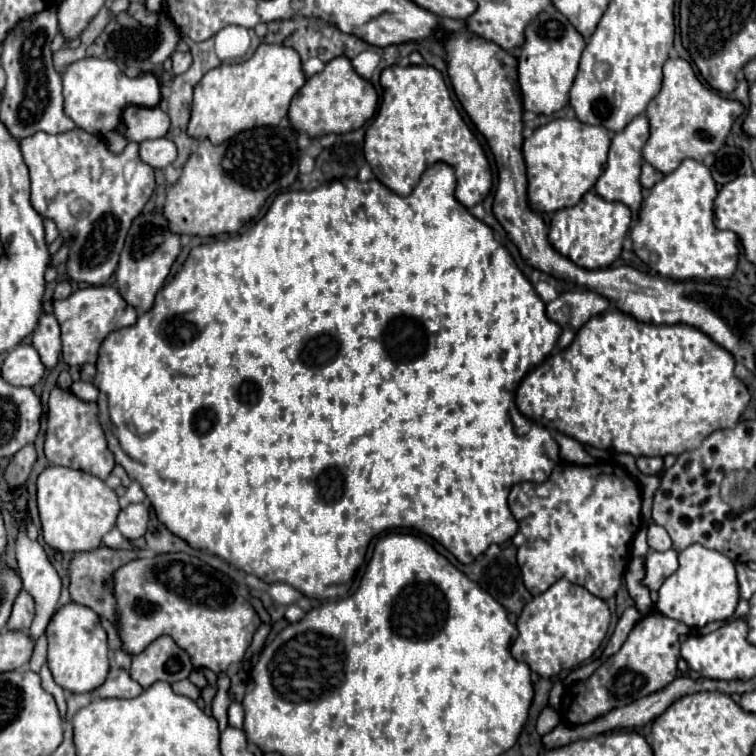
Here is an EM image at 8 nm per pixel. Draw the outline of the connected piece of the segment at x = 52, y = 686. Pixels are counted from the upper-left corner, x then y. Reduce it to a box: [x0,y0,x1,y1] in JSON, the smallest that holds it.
[39,665,67,717]

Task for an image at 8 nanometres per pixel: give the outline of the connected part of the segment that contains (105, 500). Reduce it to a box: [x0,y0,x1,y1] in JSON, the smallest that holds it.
[36,467,119,553]

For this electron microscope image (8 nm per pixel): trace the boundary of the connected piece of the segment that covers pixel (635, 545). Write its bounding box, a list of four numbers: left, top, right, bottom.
[631,529,649,557]

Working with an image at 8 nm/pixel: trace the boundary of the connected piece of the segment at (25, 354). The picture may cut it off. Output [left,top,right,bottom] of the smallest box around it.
[1,343,45,387]

